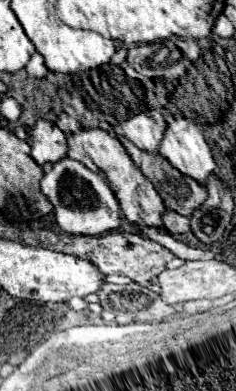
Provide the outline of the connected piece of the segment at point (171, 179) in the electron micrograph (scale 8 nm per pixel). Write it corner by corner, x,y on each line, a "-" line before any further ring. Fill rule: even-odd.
118,137
120,143
126,147
132,161
140,167
140,171
152,181
158,195
164,201
166,209
172,209
180,215
190,217
194,209
198,209
206,197
208,191
204,185
194,181
192,177
182,175
178,169
174,169
160,153
148,153
132,145
126,137

